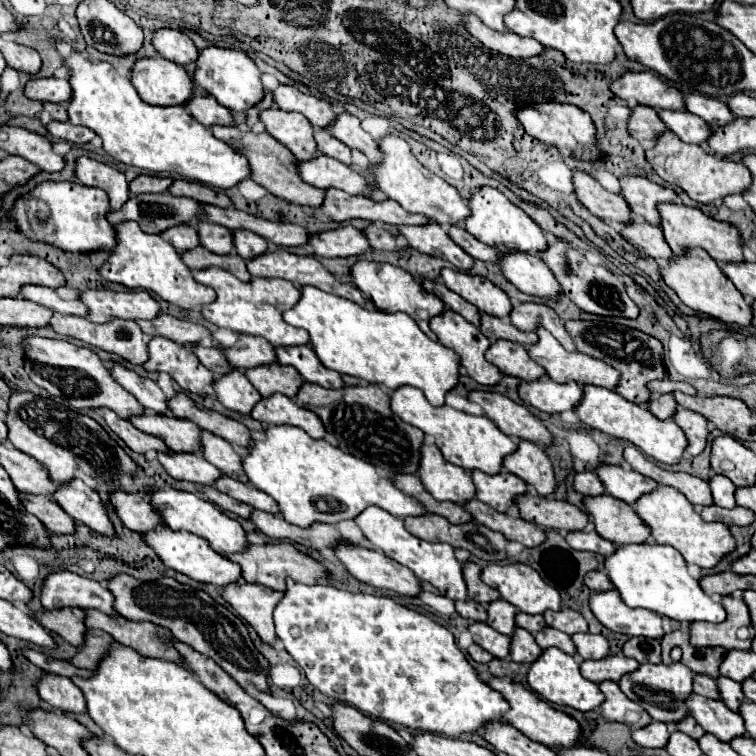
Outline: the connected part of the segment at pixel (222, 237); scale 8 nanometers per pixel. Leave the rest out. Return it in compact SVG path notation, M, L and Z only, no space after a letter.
M202 220L198 224L198 234L200 234L202 246L214 254L230 254L234 250L232 230L224 228L220 224L212 224L208 220Z

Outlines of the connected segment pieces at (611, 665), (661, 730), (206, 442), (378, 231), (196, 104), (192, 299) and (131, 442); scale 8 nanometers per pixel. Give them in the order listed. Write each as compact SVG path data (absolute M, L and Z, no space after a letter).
M608 656L604 660L586 660L580 664L580 672L590 682L604 682L612 680L618 682L626 672L634 672L636 666L640 666L636 660L626 656Z
M652 722L646 728L634 730L632 732L632 738L636 740L636 744L646 746L646 748L666 748L668 738L670 738L670 732L668 732L668 726L666 724Z
M202 432L202 452L204 458L214 464L220 472L234 480L242 480L244 484L250 484L248 478L244 476L242 468L242 456L234 450L234 446L220 436L214 436L210 432Z
M370 224L366 230L364 230L366 238L370 240L370 244L378 250L390 250L390 252L400 252L400 250L406 250L408 246L398 246L396 244L396 238L386 230L382 228L380 224Z
M212 96L210 98L192 98L188 104L184 104L184 108L188 112L192 112L192 116L204 124L204 126L234 126L234 118L232 112L224 106L220 106Z
M124 222L116 226L116 238L118 238L116 250L110 254L110 258L100 268L102 278L124 284L126 288L152 290L162 300L182 310L192 310L192 308L198 308L198 306L204 306L216 300L216 292L196 282L188 266L180 260L180 254L176 252L176 248L172 248L158 234L146 234L136 222Z
M104 408L104 420L106 420L106 424L110 426L110 430L112 430L114 434L118 434L118 436L126 442L126 446L128 446L130 450L134 450L134 452L138 452L138 454L146 454L146 452L152 452L152 450L154 450L154 452L172 454L172 450L170 450L162 440L140 432L138 428L134 428L130 422L122 420L120 416L116 416L116 412L112 412L112 410L108 410L108 408Z

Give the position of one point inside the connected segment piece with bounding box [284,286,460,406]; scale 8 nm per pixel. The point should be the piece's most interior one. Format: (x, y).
(389, 349)

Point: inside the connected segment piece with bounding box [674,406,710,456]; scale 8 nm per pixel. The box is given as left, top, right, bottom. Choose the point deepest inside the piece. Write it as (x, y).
(695, 427)

